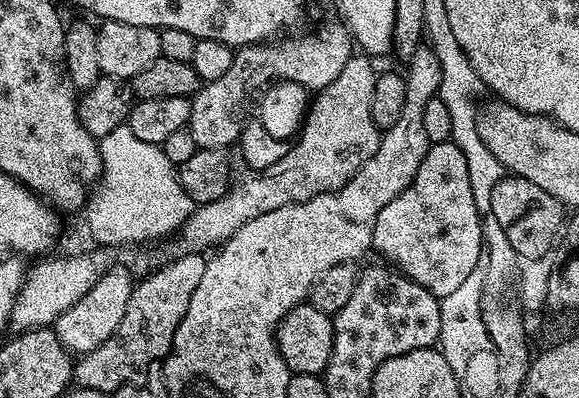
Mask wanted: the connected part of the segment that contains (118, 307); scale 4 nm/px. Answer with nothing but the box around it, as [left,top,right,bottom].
[53,268,136,356]

